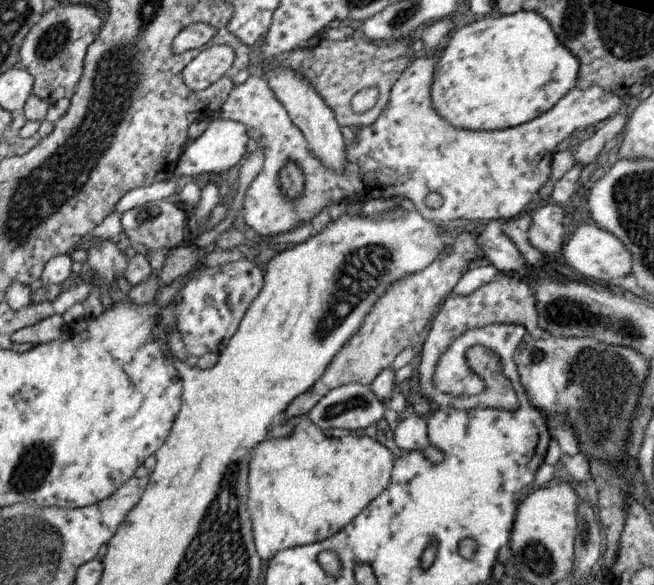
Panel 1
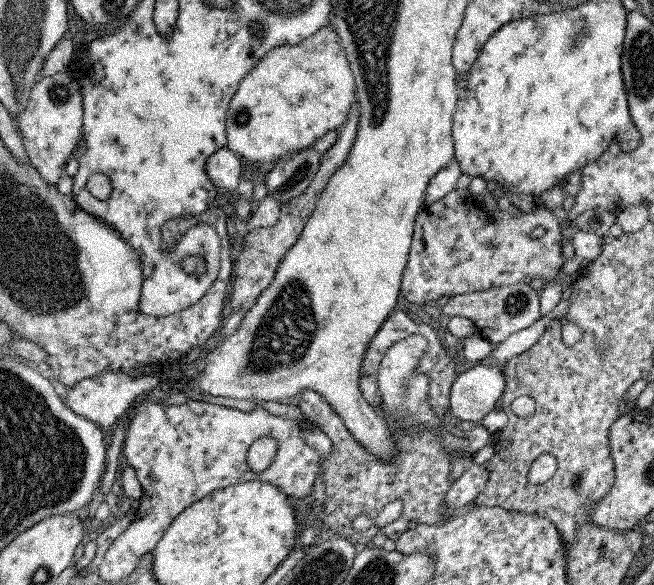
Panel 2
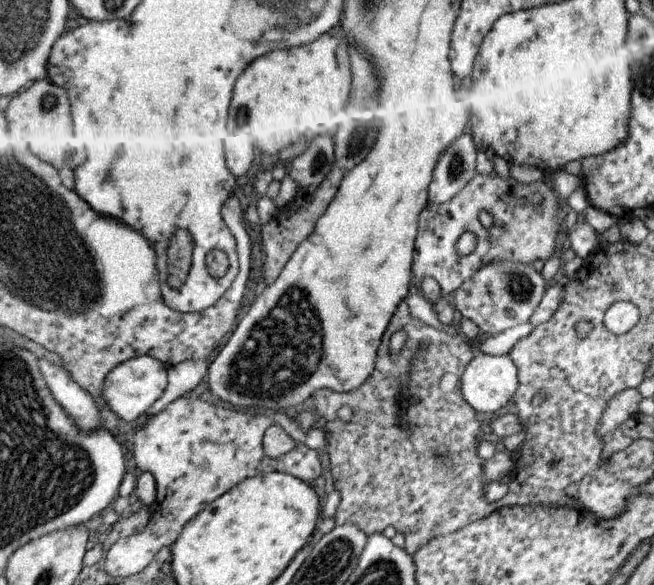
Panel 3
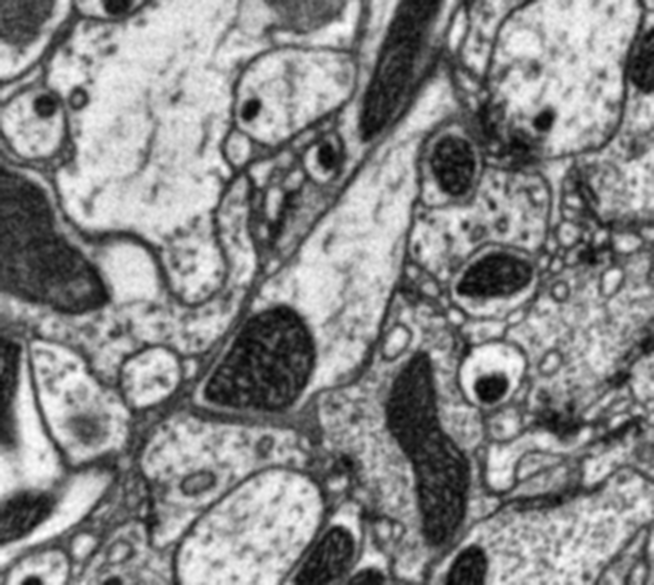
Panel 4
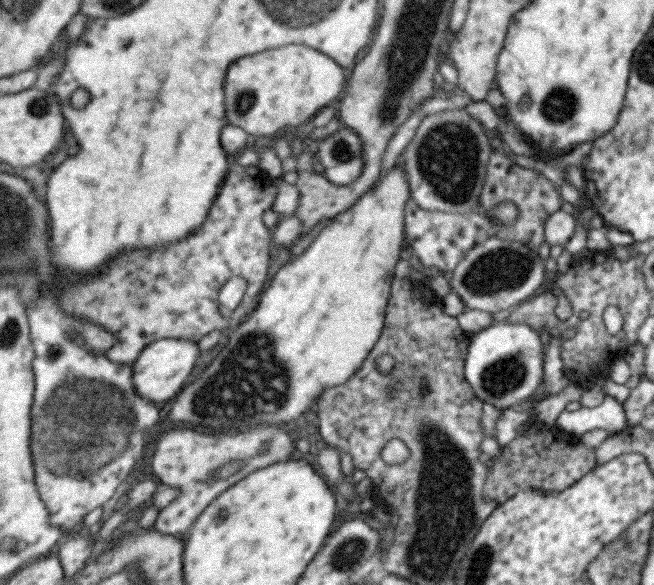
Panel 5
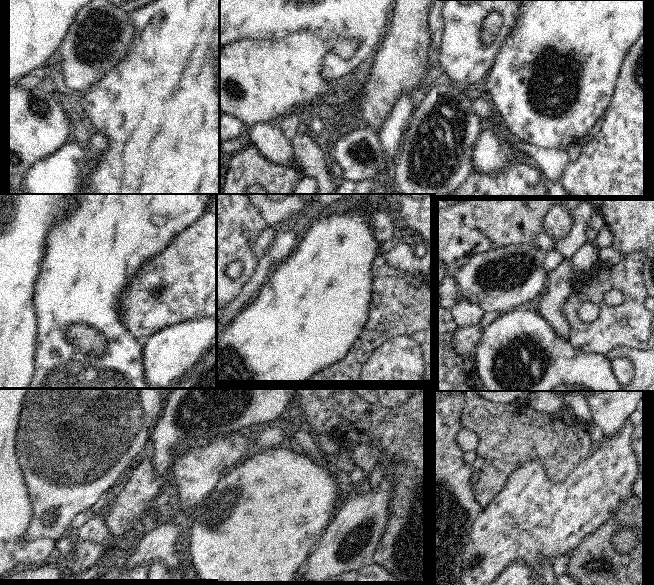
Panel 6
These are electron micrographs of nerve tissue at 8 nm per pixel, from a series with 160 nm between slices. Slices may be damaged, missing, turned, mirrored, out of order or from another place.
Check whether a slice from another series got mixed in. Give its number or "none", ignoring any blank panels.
none

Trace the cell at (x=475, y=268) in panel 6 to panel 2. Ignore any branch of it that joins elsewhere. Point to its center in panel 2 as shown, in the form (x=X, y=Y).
(x=509, y=309)

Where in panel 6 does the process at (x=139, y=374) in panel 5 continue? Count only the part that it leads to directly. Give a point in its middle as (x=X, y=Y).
(x=166, y=355)

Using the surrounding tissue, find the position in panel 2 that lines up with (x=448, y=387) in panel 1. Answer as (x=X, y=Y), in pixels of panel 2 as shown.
(x=186, y=231)

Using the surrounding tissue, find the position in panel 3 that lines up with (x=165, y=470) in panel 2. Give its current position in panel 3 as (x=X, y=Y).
(x=171, y=469)

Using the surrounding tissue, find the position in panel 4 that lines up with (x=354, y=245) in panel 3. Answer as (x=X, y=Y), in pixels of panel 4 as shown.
(x=348, y=246)

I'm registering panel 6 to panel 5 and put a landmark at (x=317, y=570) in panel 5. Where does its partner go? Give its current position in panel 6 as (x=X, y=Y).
(x=304, y=566)

